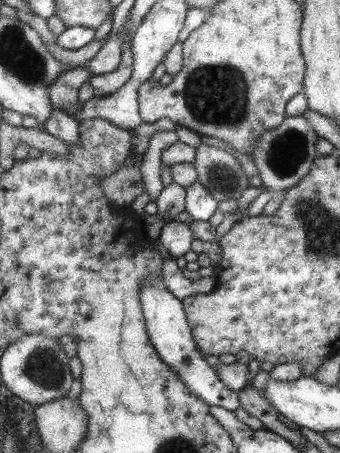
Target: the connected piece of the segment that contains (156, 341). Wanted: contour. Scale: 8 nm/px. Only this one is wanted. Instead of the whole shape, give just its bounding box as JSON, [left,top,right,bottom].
[141,276,240,411]

